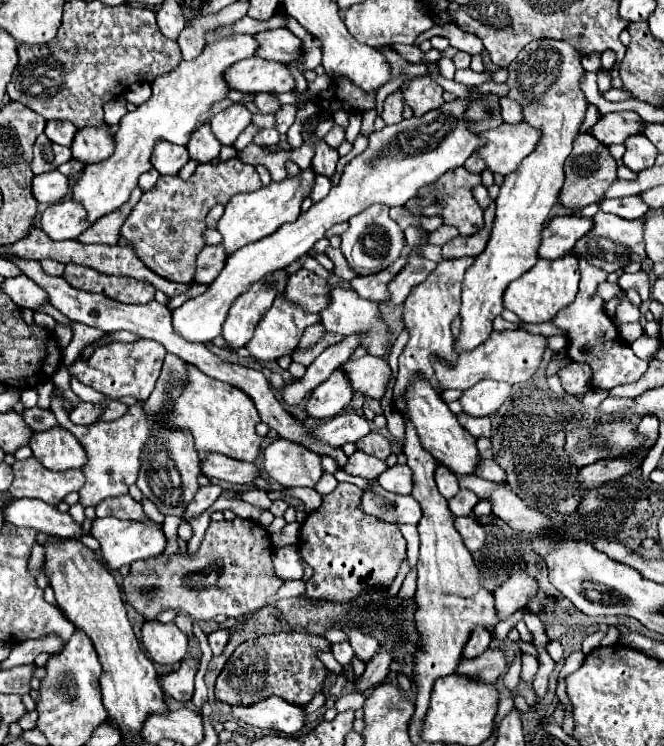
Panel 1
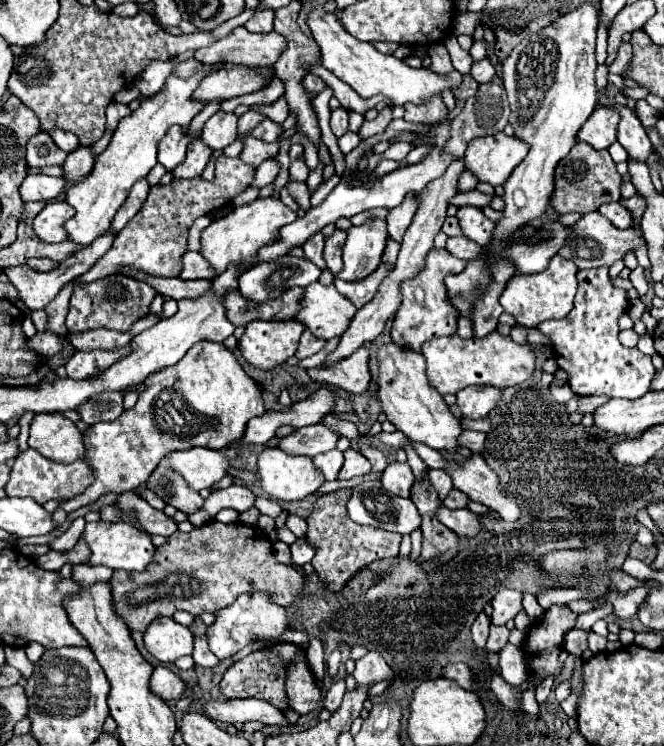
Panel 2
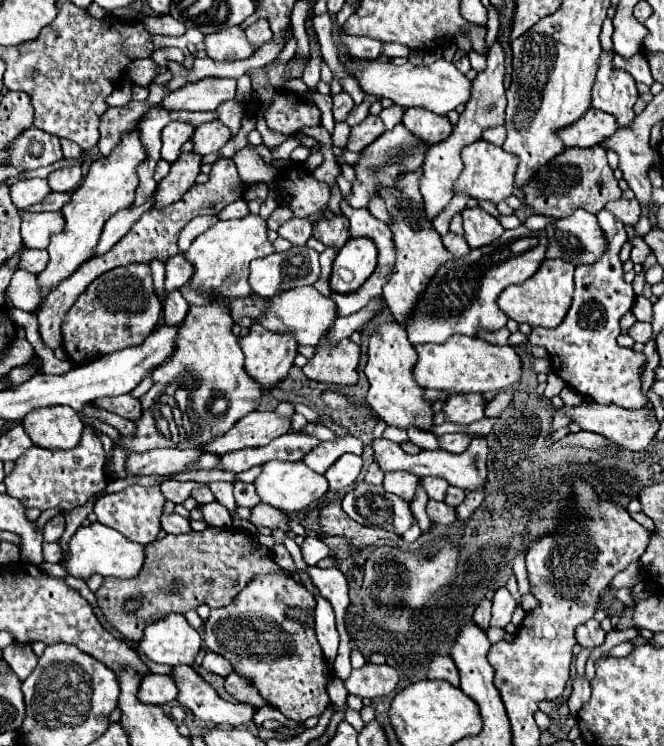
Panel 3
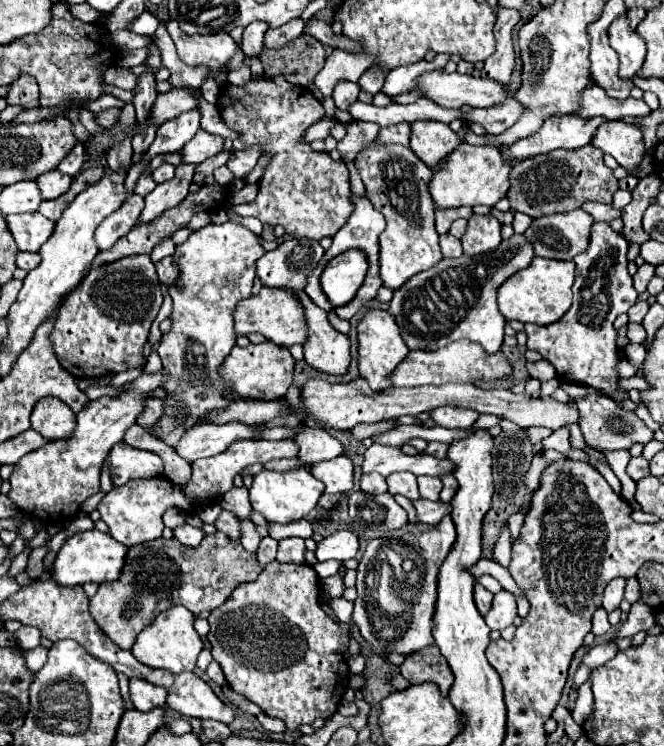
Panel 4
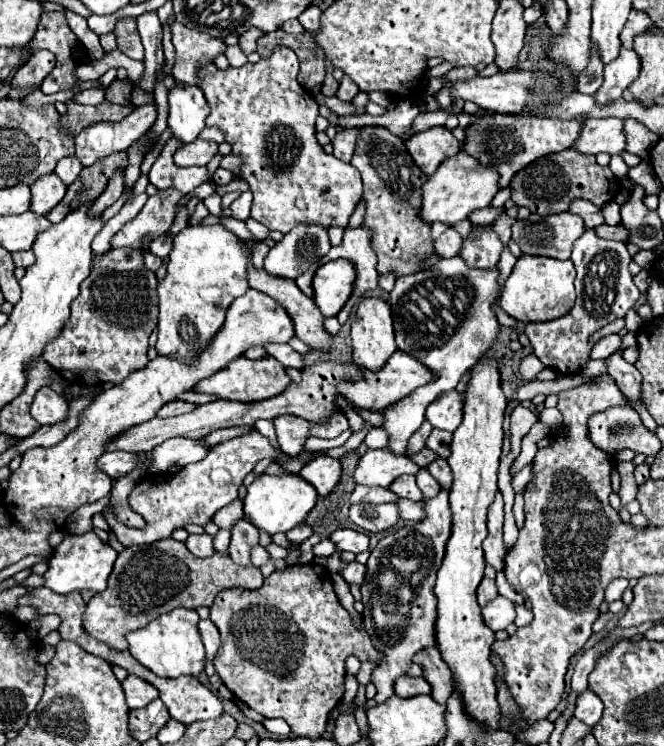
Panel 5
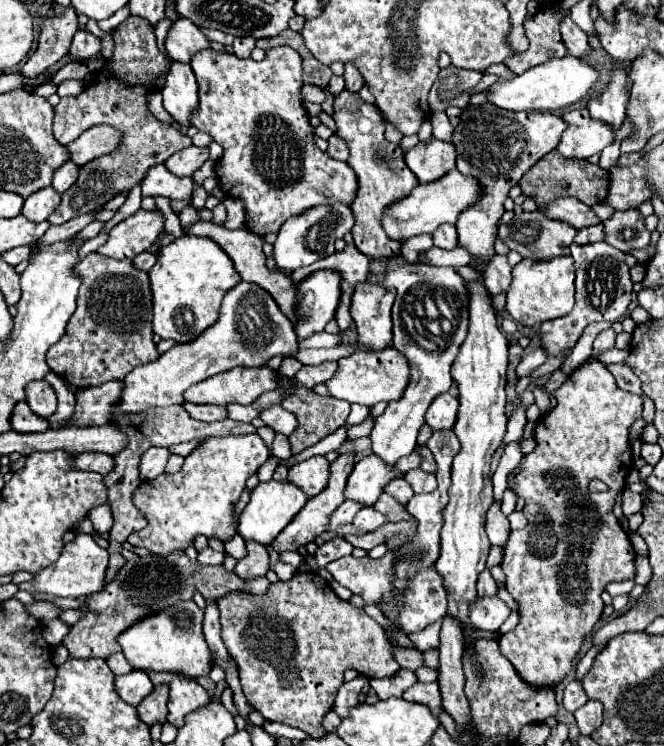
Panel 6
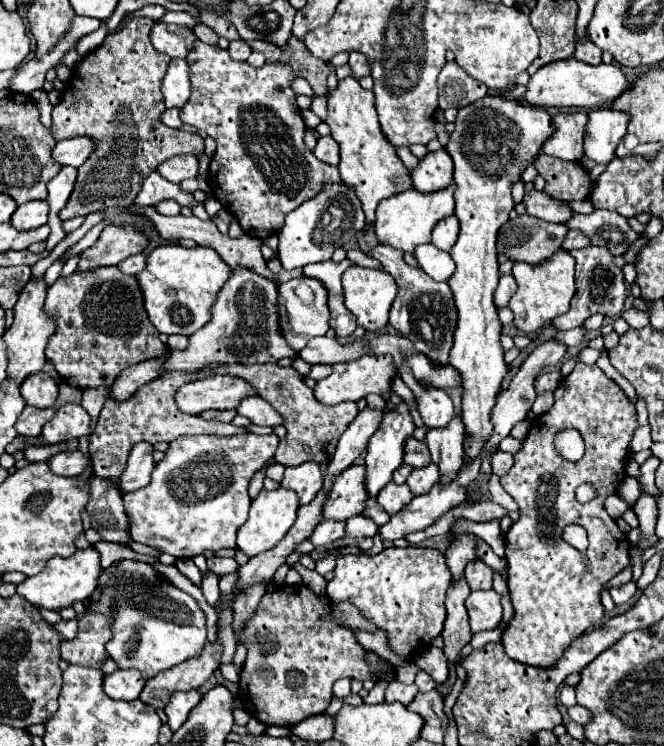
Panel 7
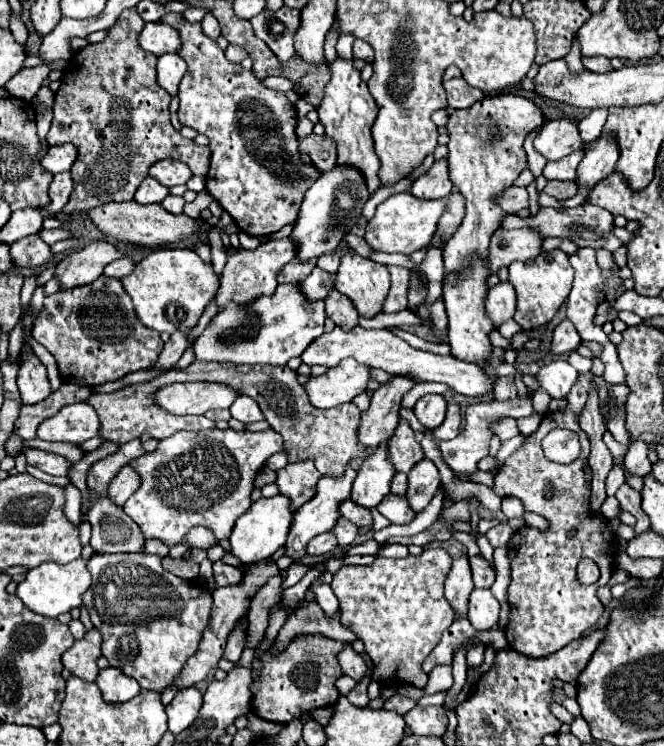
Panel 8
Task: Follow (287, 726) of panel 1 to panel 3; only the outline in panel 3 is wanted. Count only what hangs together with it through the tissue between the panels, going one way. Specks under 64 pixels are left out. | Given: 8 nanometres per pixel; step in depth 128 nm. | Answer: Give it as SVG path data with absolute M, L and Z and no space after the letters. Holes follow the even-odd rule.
M190 666L174 668L174 682L178 686L178 702L196 718L212 724L240 726L254 718L256 708L244 702L228 702L220 698L210 684L206 684Z

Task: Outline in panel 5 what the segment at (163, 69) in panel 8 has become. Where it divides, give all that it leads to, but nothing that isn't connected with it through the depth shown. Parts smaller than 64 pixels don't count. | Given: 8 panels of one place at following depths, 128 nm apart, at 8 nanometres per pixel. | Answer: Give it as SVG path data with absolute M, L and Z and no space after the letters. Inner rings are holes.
M174 86L168 92L168 104L168 130L172 132L172 136L178 138L182 144L194 142L206 126L204 120L210 114L204 92L198 86Z

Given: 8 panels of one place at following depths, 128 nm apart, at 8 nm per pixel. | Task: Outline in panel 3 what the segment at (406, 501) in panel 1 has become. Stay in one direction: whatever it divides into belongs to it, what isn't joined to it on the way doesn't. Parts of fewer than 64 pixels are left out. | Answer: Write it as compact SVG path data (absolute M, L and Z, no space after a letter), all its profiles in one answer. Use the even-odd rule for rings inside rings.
M358 482L342 498L344 512L362 526L384 528L396 534L404 534L412 526L410 504L390 492L384 492L382 486L372 486Z

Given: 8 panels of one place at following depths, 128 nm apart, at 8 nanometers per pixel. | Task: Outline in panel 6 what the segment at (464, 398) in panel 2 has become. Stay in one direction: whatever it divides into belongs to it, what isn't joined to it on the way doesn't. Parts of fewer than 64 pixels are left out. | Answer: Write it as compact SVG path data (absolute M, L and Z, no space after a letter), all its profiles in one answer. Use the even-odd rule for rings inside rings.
M442 394L430 404L426 412L426 424L434 430L448 430L456 422L456 412L458 412L458 398L454 398L452 394Z

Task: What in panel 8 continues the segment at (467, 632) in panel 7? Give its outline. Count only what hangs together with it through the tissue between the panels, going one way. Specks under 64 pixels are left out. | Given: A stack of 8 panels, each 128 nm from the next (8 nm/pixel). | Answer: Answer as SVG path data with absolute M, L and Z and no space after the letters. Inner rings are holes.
M460 556L454 560L452 570L444 584L444 598L454 610L454 618L468 616L468 596L472 592L472 574L468 568L468 556Z

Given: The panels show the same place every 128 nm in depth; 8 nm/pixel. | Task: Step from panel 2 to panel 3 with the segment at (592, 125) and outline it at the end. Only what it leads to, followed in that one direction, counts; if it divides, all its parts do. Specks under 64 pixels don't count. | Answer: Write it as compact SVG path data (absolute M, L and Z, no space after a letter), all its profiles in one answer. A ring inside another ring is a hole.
M590 108L576 124L560 130L560 138L568 148L570 146L590 148L590 146L602 144L616 130L618 130L618 124L616 124L616 118L612 114Z

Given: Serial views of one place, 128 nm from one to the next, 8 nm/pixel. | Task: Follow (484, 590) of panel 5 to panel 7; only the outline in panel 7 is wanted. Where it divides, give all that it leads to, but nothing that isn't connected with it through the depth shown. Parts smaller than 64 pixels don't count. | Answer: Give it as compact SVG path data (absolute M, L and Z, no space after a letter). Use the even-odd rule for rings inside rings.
M472 562L466 566L466 582L470 590L490 590L494 572L484 562Z

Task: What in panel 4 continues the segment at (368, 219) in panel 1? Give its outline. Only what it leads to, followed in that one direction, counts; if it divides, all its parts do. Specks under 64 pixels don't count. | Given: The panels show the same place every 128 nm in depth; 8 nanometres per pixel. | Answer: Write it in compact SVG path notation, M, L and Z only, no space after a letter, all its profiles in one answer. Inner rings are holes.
M346 250L328 262L320 282L324 294L334 308L348 304L354 298L354 294L364 282L366 270L368 258L360 250Z

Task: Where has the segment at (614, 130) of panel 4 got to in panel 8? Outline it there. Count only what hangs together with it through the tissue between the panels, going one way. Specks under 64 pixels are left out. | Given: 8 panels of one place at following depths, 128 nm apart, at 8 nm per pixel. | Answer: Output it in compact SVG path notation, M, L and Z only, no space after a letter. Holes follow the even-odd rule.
M562 118L546 122L544 128L538 132L534 146L546 160L560 160L576 150L582 150L584 140L574 120Z

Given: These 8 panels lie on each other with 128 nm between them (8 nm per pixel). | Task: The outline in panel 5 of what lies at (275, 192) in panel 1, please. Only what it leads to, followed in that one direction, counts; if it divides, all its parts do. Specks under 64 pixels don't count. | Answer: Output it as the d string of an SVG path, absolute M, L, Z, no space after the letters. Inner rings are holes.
M220 224L186 226L178 232L168 256L168 274L158 284L160 318L156 350L160 356L190 364L210 346L212 336L216 336L224 324L228 306L250 288L248 252L250 248Z

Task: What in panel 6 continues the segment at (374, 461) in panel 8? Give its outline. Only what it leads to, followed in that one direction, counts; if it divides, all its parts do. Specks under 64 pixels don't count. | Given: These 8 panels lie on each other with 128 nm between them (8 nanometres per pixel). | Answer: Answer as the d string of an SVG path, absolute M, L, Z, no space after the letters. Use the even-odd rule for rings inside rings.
M402 256L392 258L386 262L386 282L384 286L392 286L396 290L396 300L392 306L392 322L394 322L394 348L400 350L410 362L412 380L398 402L390 402L382 416L376 418L372 428L372 450L378 454L386 464L396 464L398 458L408 456L416 448L418 430L426 424L424 414L432 400L452 386L450 364L458 356L462 342L466 340L468 332L468 288L466 280L454 268L430 268L420 264L406 264ZM428 300L440 302L436 316L432 318L426 312Z

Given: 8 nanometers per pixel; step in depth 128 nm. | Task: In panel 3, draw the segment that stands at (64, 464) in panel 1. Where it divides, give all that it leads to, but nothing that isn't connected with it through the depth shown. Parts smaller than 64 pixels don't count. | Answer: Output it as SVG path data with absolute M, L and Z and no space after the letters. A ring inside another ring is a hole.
M38 408L22 420L32 442L48 450L70 450L82 438L84 424L72 408Z

